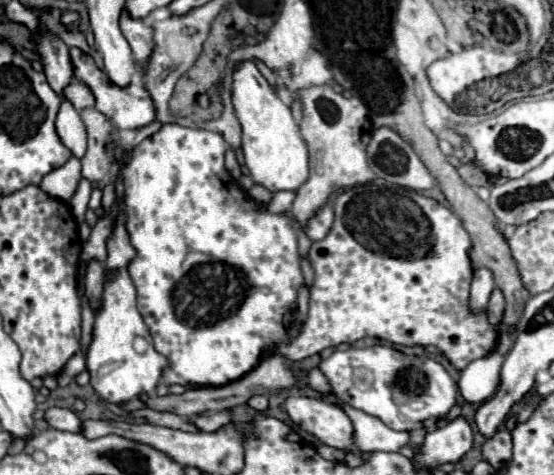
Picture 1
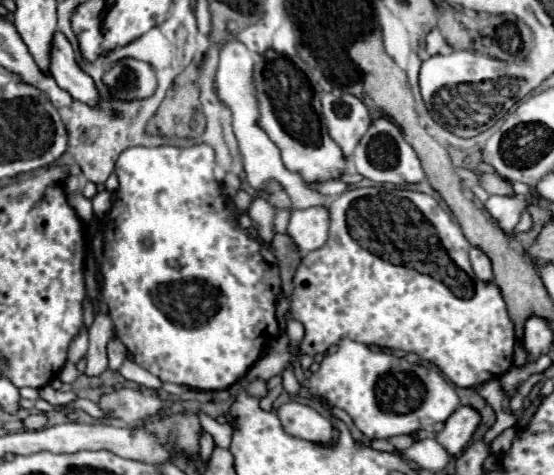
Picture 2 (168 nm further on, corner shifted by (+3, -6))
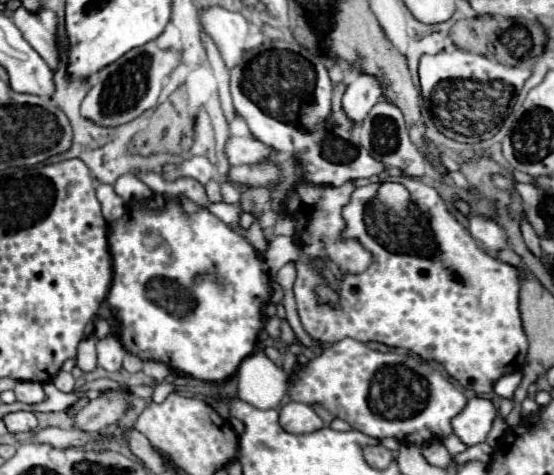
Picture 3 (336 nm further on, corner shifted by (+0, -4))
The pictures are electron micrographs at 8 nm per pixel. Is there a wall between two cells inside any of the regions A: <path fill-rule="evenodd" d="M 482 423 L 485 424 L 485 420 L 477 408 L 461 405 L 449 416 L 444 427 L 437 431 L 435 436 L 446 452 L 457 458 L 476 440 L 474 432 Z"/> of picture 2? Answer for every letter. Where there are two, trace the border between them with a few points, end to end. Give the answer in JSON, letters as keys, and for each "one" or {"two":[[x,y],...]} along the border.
{"A":"one"}

